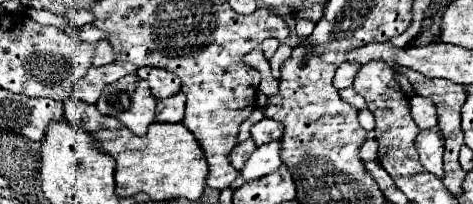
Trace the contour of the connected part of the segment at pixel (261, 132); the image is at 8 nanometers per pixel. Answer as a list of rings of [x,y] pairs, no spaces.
[[[264,118],[264,120],[256,122],[256,124],[252,126],[250,132],[252,132],[254,142],[260,146],[260,144],[266,144],[266,142],[270,142],[270,140],[278,140],[278,138],[282,138],[282,130],[284,130],[282,124]]]

